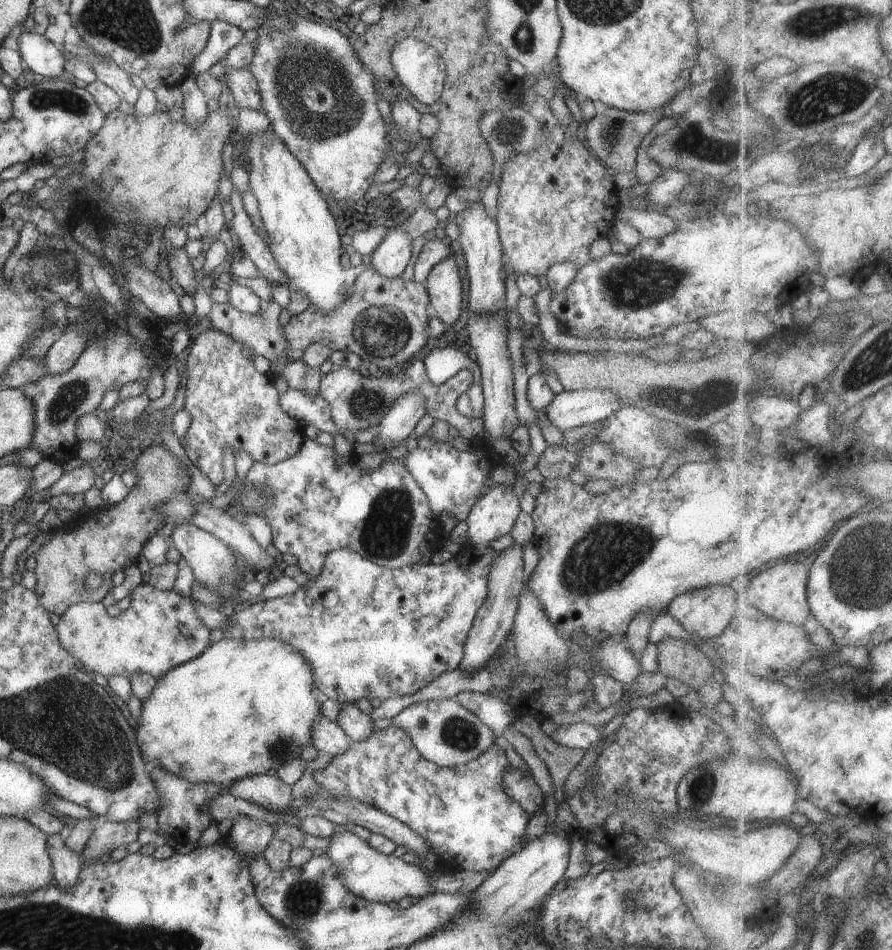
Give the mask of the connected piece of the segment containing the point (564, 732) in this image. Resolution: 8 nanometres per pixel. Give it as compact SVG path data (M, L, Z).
M587 723L560 725L550 736L551 744L562 744L568 748L590 750L600 740L601 730Z

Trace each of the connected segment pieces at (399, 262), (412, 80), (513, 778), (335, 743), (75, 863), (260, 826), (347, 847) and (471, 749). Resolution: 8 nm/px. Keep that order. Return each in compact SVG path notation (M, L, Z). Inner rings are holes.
M402 223L389 228L380 246L371 254L370 267L376 269L384 278L395 279L402 276L412 256L412 240L403 230Z
M408 36L394 44L390 54L390 63L399 81L420 103L433 105L440 98L447 72L444 59L433 46Z
M510 765L502 775L504 792L516 801L531 819L536 813L544 812L545 794L534 781L530 769Z
M322 714L312 723L310 738L317 752L328 752L333 756L342 754L352 742L336 721Z
M65 833L48 835L47 848L56 884L62 890L72 888L79 879L81 856L66 845Z
M240 817L233 821L228 833L229 843L244 856L262 855L265 846L272 839L274 825L254 818Z
M350 831L334 833L326 854L342 873L344 884L355 895L370 902L400 902L404 897L414 900L437 892L432 886L432 874L420 869L418 865L406 863L402 857L385 855L374 850L365 840Z
M455 698L418 701L402 709L392 722L410 735L418 752L441 767L457 767L480 756L494 743L494 733L480 718L466 710Z

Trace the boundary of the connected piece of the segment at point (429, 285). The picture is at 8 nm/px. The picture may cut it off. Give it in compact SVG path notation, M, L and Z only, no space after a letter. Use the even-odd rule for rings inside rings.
M454 256L444 258L429 272L425 282L430 310L448 327L462 314L462 280Z

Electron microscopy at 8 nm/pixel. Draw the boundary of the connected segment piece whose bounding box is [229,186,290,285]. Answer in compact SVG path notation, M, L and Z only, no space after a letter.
M234 186L229 199L232 204L234 217L229 223L229 229L238 236L239 249L243 254L250 257L256 265L259 274L267 278L270 283L288 285L290 281L286 278L284 271L278 266L272 251L268 248L264 239L256 232L248 214L242 205L240 190Z

